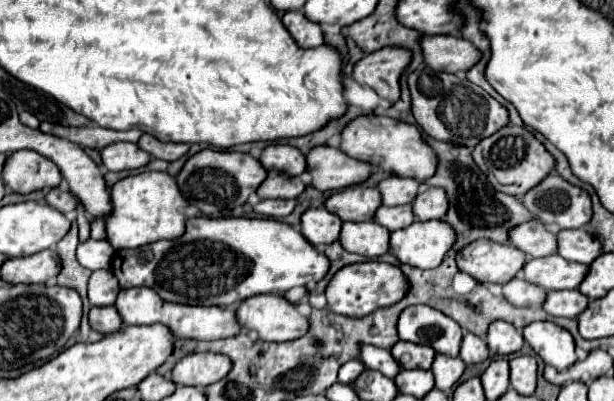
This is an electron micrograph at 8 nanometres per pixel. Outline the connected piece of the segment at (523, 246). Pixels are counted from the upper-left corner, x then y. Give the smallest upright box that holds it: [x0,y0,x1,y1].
[510,220,558,258]

